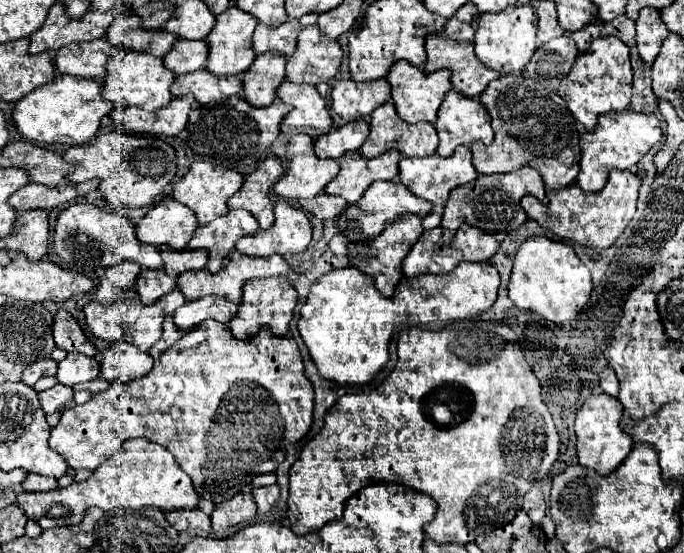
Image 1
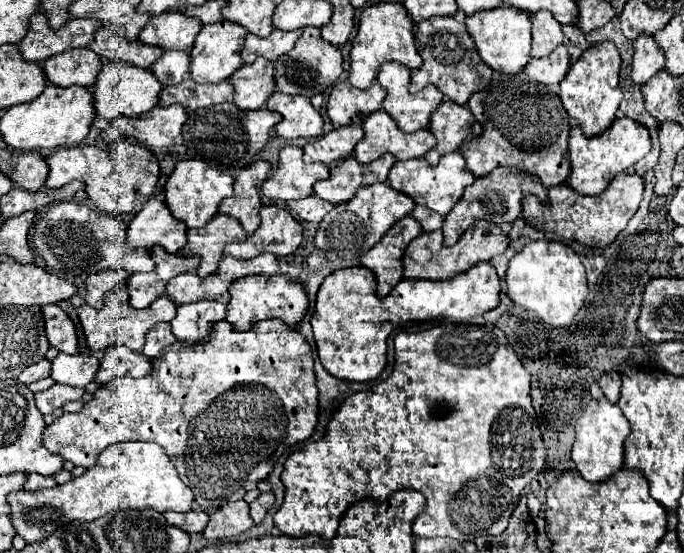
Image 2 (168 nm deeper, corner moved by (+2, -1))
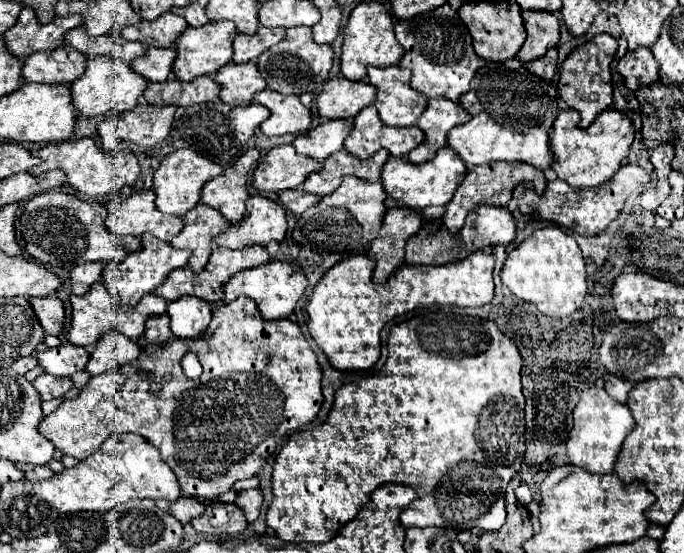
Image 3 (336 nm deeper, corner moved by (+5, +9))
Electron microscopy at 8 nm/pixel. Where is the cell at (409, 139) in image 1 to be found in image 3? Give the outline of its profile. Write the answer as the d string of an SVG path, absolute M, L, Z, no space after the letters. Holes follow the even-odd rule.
M366 106L354 118L350 136L344 140L344 150L356 158L368 160L376 150L386 148L392 156L406 156L418 144L422 144L424 134L416 126L408 128L388 128L378 120L374 106Z

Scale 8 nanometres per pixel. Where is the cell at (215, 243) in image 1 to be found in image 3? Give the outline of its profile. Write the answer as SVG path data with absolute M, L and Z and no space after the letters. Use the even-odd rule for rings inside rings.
M198 204L184 214L182 232L170 242L174 248L188 248L192 252L188 266L192 272L200 272L212 250L212 238L226 232L230 222L214 208L206 204Z

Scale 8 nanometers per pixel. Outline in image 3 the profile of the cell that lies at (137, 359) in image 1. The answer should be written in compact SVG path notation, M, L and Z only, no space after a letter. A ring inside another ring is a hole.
M118 330L106 332L90 350L90 360L86 364L86 372L96 376L110 370L116 370L122 364L134 362L140 354L138 342L120 334Z

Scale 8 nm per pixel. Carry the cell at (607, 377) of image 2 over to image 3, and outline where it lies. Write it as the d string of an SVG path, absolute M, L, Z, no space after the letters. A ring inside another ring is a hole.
M610 374L606 376L606 392L608 392L614 400L626 404L628 394L630 394L630 388L634 388L634 384L630 384L628 380L622 380L622 378L610 376Z

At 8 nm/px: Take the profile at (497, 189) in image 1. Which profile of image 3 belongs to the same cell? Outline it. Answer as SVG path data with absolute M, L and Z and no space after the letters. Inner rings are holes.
M494 162L494 164L484 164L484 166L476 166L476 168L470 168L466 172L466 178L462 180L462 184L458 186L458 192L454 192L454 198L450 200L450 204L446 206L446 212L444 212L444 224L448 226L450 232L458 232L460 230L460 218L466 216L466 212L482 206L482 204L490 204L490 206L506 206L508 200L512 198L512 190L528 180L532 182L536 178L536 194L542 194L544 188L546 188L546 178L544 178L544 172L530 166L530 164L508 164L508 162Z

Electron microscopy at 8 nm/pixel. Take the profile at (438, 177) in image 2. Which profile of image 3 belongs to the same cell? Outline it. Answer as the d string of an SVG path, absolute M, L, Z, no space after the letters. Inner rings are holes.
M444 146L438 150L436 158L424 164L410 164L406 158L390 156L382 168L382 186L384 192L402 206L412 210L422 210L426 206L446 206L454 196L458 184L464 180L464 176L466 176L464 162L452 148Z

